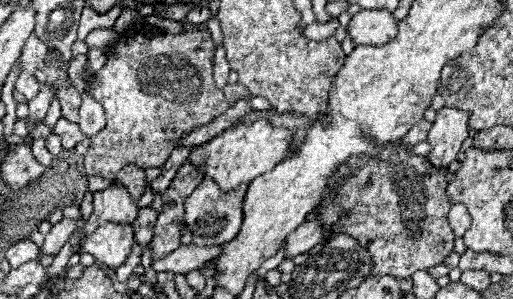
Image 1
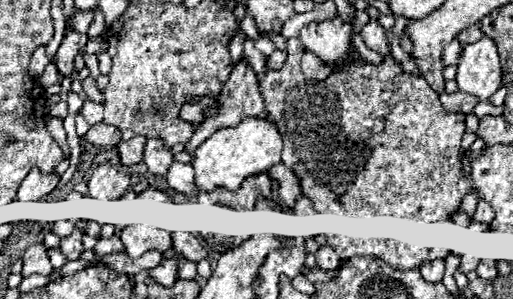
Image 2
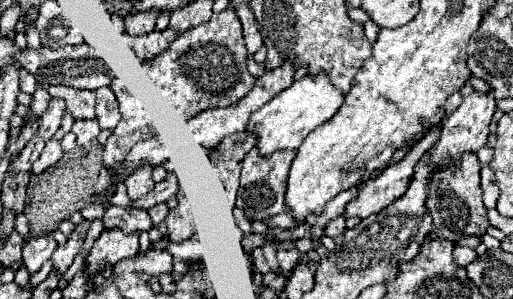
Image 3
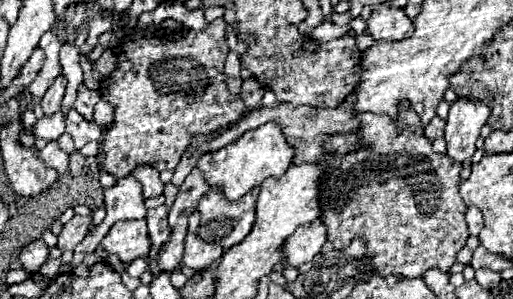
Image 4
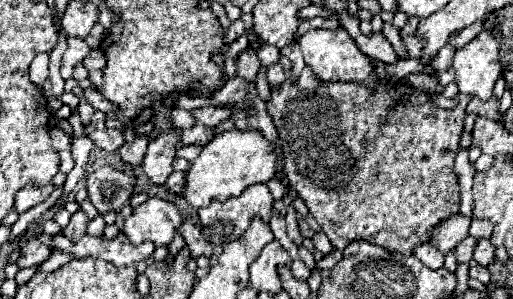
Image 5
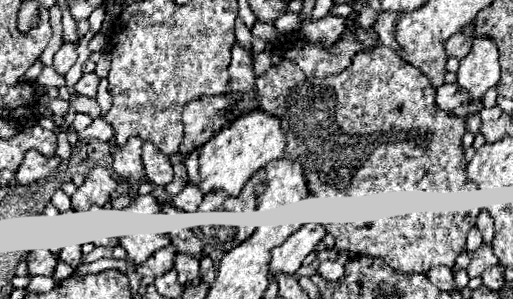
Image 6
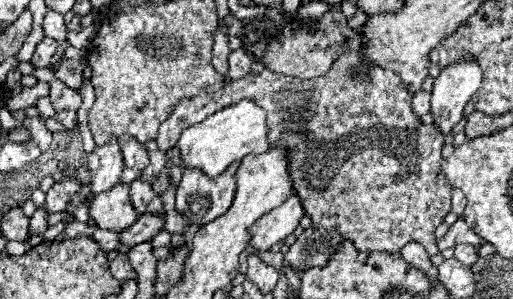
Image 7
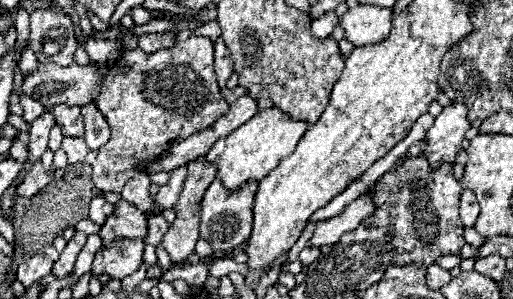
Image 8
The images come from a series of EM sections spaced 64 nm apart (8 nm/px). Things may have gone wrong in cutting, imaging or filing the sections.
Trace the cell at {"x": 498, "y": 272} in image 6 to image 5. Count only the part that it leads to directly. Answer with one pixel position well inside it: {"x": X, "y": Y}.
{"x": 484, "y": 252}

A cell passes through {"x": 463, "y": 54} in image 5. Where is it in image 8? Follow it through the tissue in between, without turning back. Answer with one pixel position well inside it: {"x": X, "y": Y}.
{"x": 444, "y": 139}

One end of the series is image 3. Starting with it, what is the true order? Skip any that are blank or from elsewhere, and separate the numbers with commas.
3, 8, 1, 4, 7, 6, 2, 5

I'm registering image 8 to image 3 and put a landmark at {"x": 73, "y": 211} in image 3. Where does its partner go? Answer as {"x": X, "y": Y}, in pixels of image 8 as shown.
{"x": 70, "y": 229}

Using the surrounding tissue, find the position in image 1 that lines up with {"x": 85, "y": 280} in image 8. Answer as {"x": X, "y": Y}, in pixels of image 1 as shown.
{"x": 72, "y": 267}

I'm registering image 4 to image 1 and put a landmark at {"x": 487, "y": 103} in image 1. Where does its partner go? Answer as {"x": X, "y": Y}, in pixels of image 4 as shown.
{"x": 501, "y": 102}

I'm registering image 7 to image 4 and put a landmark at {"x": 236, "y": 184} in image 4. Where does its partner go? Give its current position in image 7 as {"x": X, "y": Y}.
{"x": 220, "y": 158}

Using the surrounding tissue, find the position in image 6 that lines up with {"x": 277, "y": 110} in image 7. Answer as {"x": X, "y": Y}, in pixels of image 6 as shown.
{"x": 299, "y": 114}

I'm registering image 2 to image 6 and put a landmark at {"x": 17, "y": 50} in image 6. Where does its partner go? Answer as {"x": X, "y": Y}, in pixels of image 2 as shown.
{"x": 18, "y": 49}

